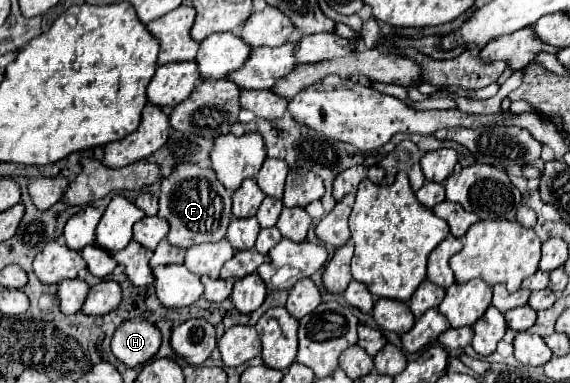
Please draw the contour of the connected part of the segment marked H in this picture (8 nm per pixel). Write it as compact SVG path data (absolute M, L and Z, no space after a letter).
M143 317L123 321L111 339L113 355L127 367L147 363L159 351L159 345L159 329Z

